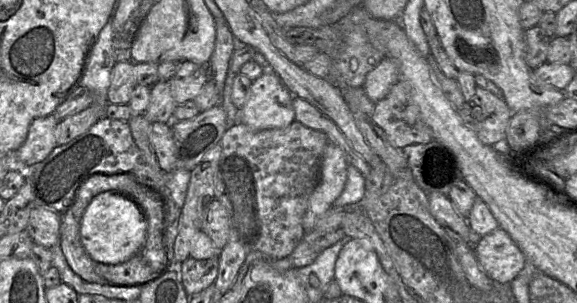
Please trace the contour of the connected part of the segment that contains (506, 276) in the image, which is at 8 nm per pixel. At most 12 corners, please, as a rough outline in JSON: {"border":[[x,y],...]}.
{"border":[[500,228],[472,248],[481,269],[510,284],[528,265]]}

